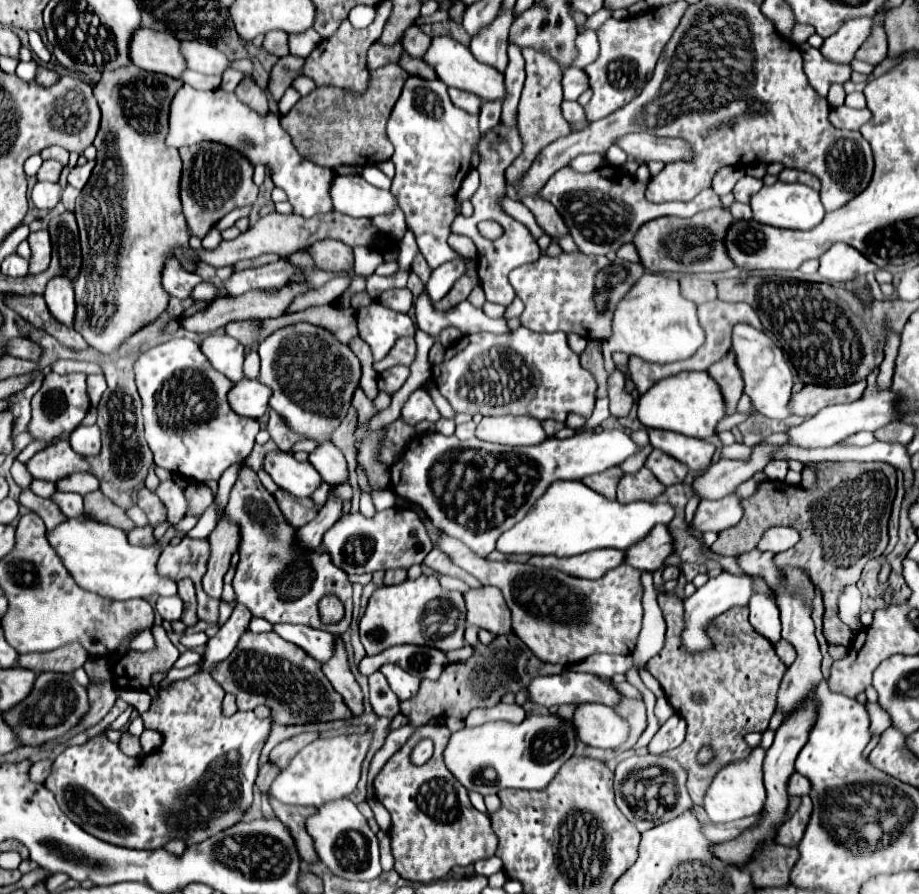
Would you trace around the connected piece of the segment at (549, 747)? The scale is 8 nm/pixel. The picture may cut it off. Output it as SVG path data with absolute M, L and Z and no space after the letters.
M530 716L522 724L486 722L476 728L454 732L444 750L444 764L466 788L486 794L496 794L504 788L540 790L546 788L558 768L572 756L576 732L572 722L552 716Z

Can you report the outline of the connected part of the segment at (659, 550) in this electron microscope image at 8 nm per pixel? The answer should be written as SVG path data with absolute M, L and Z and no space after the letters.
M656 524L640 544L632 544L632 548L626 550L624 564L636 568L636 570L648 570L654 572L664 564L664 558L672 554L672 538L668 534L668 528L664 524Z

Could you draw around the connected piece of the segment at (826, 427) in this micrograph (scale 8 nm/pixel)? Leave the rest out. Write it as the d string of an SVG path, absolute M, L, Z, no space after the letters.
M872 372L866 382L868 382L866 392L856 402L842 404L842 406L828 406L828 408L820 410L816 416L808 418L804 424L800 424L796 428L790 428L788 434L792 438L792 444L802 446L802 448L832 446L832 444L838 444L840 440L860 432L860 430L872 430L874 432L876 428L882 428L884 424L896 422L896 414L894 414L896 410L892 408L892 404L896 404L894 402L896 400L896 392L892 392L890 388L880 390L878 384L876 384L876 372Z

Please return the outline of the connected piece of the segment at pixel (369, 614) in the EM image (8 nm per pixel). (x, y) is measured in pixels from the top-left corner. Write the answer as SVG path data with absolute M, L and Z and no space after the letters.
M420 576L396 586L382 586L368 598L364 616L360 618L360 638L368 656L376 656L396 644L434 646L442 652L458 650L466 644L462 594L442 590L436 576Z

